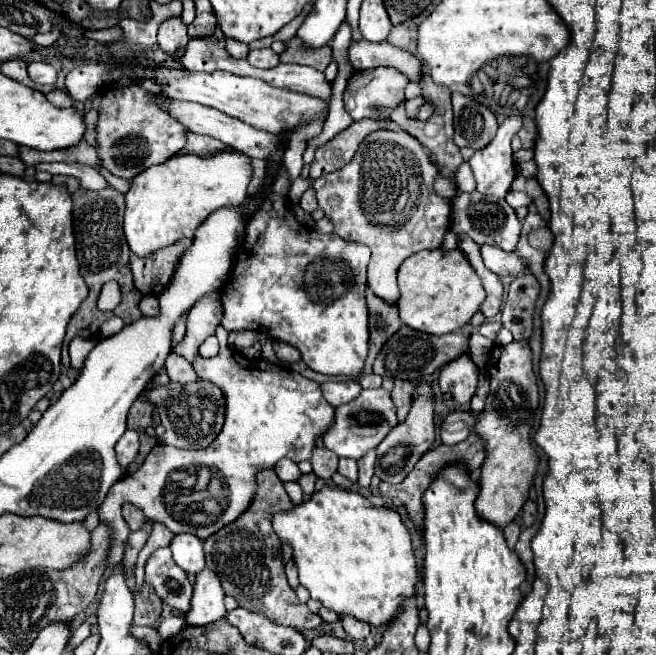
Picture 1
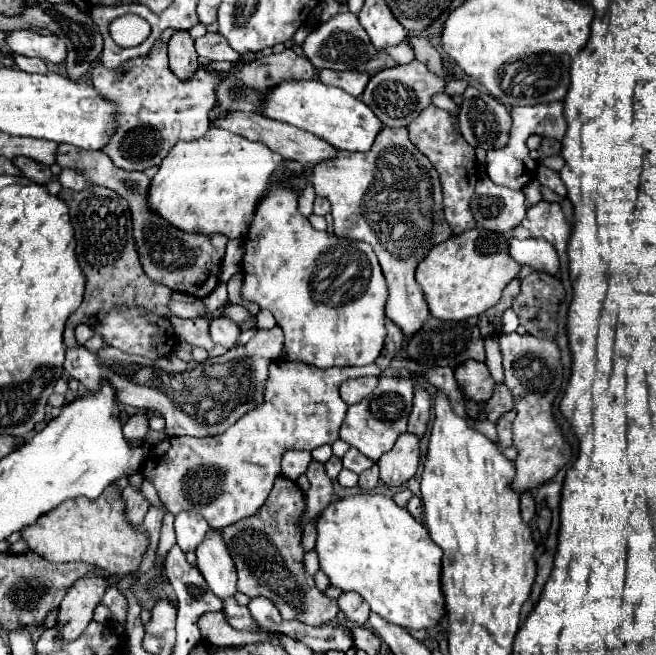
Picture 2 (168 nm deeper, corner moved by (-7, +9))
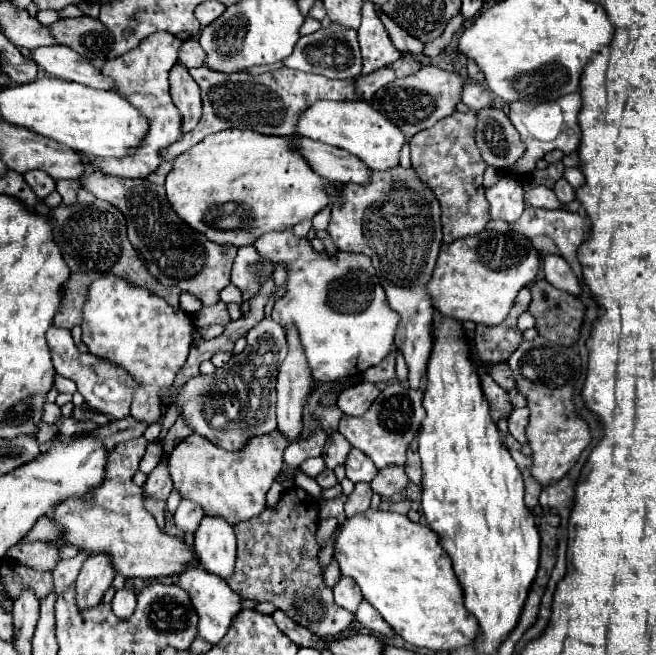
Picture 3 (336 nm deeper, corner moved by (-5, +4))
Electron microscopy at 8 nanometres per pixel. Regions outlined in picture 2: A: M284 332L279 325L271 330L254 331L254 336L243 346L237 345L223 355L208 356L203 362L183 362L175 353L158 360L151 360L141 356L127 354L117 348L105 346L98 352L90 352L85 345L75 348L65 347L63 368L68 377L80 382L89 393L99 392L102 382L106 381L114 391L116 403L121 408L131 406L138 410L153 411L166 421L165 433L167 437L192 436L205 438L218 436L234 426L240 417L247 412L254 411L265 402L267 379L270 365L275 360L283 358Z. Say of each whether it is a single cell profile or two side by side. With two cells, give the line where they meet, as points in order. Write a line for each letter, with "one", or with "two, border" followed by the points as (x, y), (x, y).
A: one

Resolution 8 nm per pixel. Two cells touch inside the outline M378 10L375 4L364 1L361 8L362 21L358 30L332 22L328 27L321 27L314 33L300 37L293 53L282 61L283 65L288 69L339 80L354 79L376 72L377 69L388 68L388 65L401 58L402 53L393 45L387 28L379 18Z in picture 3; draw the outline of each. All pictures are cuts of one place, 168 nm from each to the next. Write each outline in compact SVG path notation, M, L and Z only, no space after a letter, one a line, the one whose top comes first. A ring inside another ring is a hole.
M364 1L361 8L362 21L358 26L358 42L362 55L362 75L388 68L401 58L402 53L393 45L387 28L383 25L376 5Z
M331 23L318 31L300 37L293 48L293 53L286 57L283 65L304 73L316 73L330 79L349 80L362 75L362 55L356 29Z

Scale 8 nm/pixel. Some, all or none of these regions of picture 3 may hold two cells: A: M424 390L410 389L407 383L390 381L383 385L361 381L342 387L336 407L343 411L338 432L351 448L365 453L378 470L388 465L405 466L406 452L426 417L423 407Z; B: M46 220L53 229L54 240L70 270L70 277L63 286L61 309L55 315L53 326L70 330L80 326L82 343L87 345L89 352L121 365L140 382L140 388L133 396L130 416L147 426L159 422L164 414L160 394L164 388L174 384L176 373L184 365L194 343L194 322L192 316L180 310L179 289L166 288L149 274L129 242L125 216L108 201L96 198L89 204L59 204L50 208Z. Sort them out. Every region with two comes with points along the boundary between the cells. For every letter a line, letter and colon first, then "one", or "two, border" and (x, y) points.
A: two, border (381, 387), (378, 395), (362, 413), (358, 415), (343, 414)
B: two, border (179, 310), (147, 288), (132, 285), (120, 275), (108, 274), (89, 285), (80, 325)

